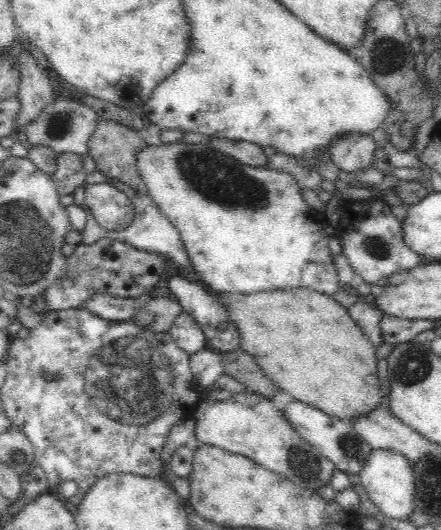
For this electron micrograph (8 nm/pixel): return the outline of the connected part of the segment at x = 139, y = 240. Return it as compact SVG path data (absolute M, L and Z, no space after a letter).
M95 171L93 174L86 175L85 182L83 182L82 188L78 188L73 192L74 203L82 206L85 210L88 210L88 206L84 204L84 189L92 184L111 184L117 189L123 191L129 201L133 203L134 206L134 219L127 228L121 230L107 230L104 229L91 214L89 214L86 220L85 228L83 229L83 244L93 244L96 240L100 238L111 238L113 240L119 240L119 242L127 243L131 245L132 248L136 250L143 250L145 252L157 253L162 255L164 258L168 258L171 262L175 263L179 268L182 268L185 272L195 273L193 265L191 265L191 259L189 259L189 254L187 254L187 249L185 249L184 242L181 240L179 231L171 224L171 221L157 208L155 201L145 192L137 192L135 189L129 187L127 183L123 183L117 179L110 179L105 175L101 174L99 171Z

